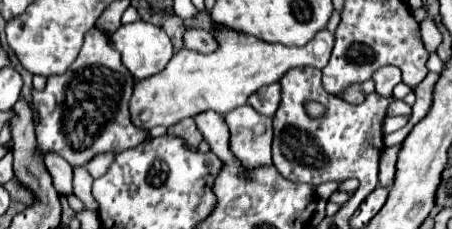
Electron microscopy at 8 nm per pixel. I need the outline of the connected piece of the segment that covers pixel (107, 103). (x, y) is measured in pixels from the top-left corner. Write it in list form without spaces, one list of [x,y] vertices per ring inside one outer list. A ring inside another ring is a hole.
[[[91,28],[71,68],[61,76],[47,78],[45,90],[31,92],[33,108],[39,116],[35,126],[37,154],[41,158],[59,154],[71,166],[85,166],[99,154],[117,154],[141,144],[149,138],[149,130],[137,128],[129,116],[129,100],[135,82],[133,74],[121,64],[121,54],[113,50],[109,36]]]

